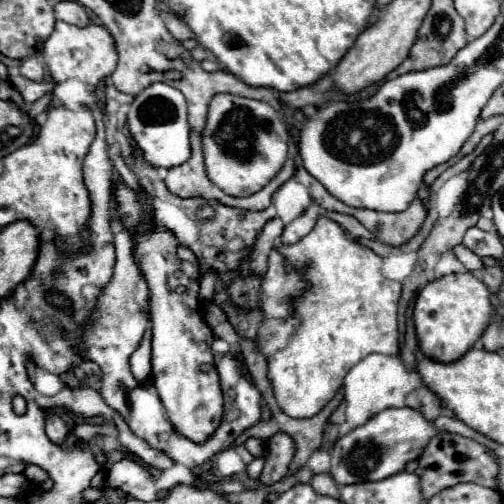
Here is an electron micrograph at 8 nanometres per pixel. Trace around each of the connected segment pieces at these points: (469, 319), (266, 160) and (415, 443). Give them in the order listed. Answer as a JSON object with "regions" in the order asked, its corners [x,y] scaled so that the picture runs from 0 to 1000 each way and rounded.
{"regions":[[[[933,538],[901,542],[853,558],[821,601],[821,653],[837,700],[869,720],[913,712],[960,661],[980,621],[968,569]]],[[[437,185],[413,208],[401,300],[413,355],[448,387],[492,391],[560,335],[571,312],[571,252],[560,228],[524,200]]],[[[762,812],[754,815],[754,823],[730,831],[730,839],[702,847],[687,863],[671,867],[667,883],[655,895],[655,942],[671,962],[766,950],[794,938],[813,915],[825,915],[833,907],[833,895],[841,895],[841,887],[849,883],[849,871],[869,859],[873,855],[861,847],[861,839],[849,835],[829,812]]]]}

